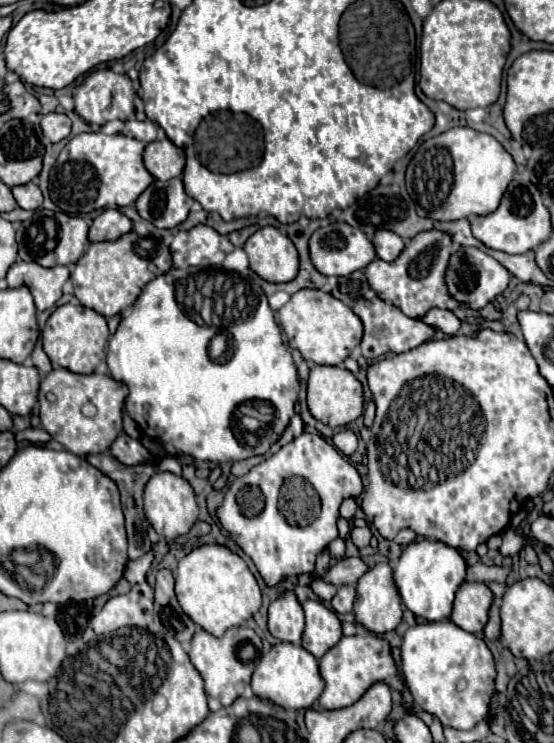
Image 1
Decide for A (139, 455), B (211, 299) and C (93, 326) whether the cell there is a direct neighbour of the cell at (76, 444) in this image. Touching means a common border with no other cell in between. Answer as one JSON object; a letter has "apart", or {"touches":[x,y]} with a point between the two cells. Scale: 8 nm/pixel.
{"A":{"touches":[114,440]},"B":{"touches":[122,383]},"C":{"touches":[74,371]}}

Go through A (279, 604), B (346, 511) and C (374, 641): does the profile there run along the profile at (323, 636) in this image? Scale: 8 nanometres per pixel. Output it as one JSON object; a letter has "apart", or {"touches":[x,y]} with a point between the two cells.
{"A":{"touches":[305,622]},"B":"apart","C":{"touches":[331,647]}}

